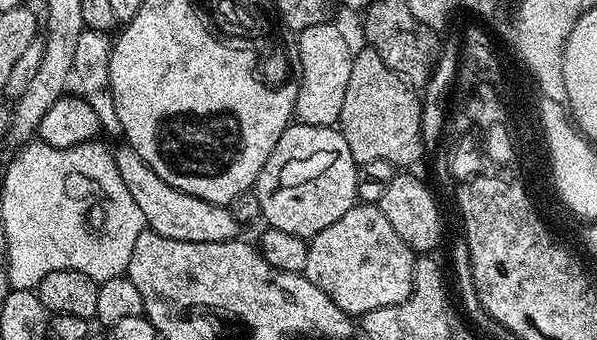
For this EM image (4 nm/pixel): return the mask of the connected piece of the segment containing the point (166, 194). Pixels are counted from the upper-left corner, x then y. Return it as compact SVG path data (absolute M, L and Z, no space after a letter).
M121 145L115 148L116 164L122 181L126 181L126 189L130 197L134 197L134 205L142 209L147 230L158 233L162 237L170 237L174 241L194 241L195 243L217 243L230 241L241 234L242 224L230 217L227 206L222 203L202 201L202 197L194 197L190 193L182 193L182 189L174 189L138 153L133 147Z

